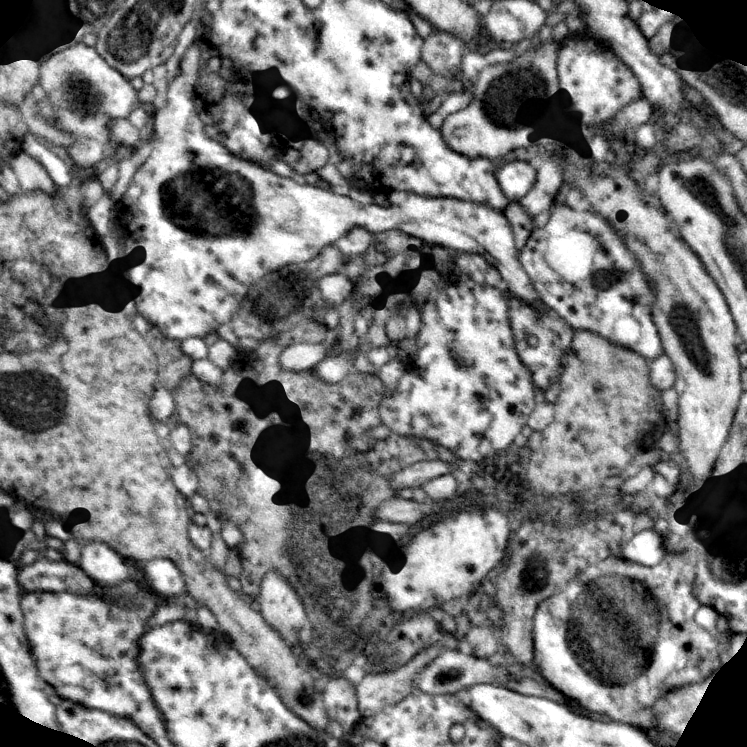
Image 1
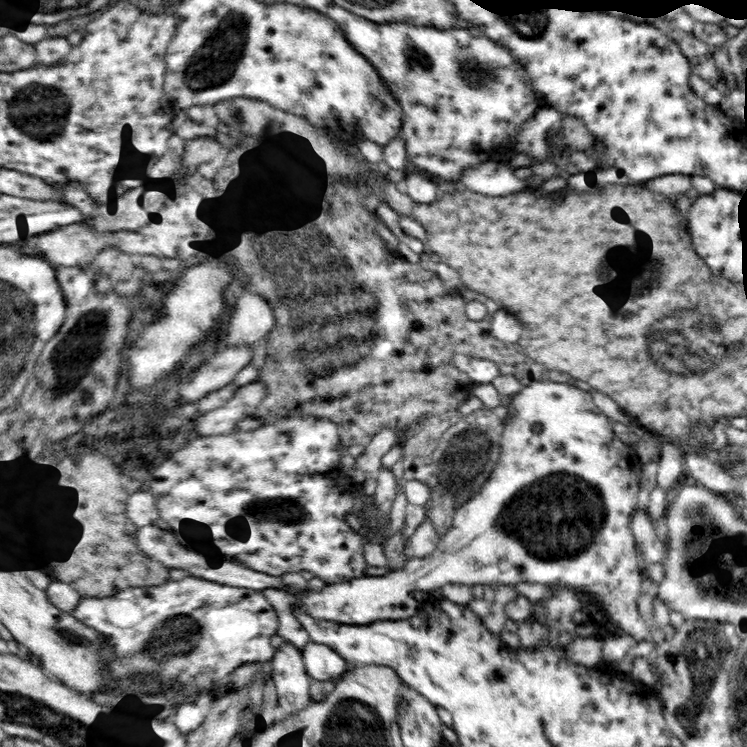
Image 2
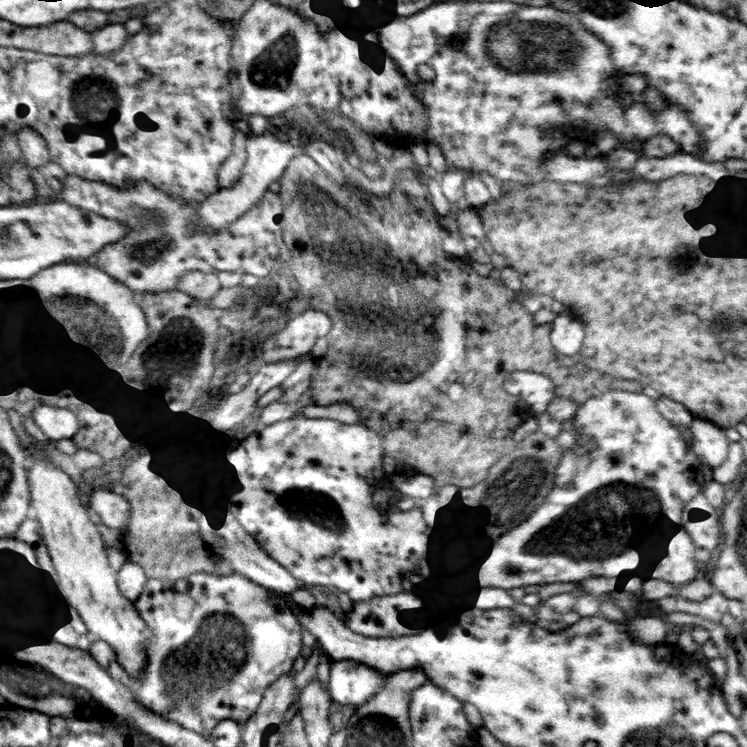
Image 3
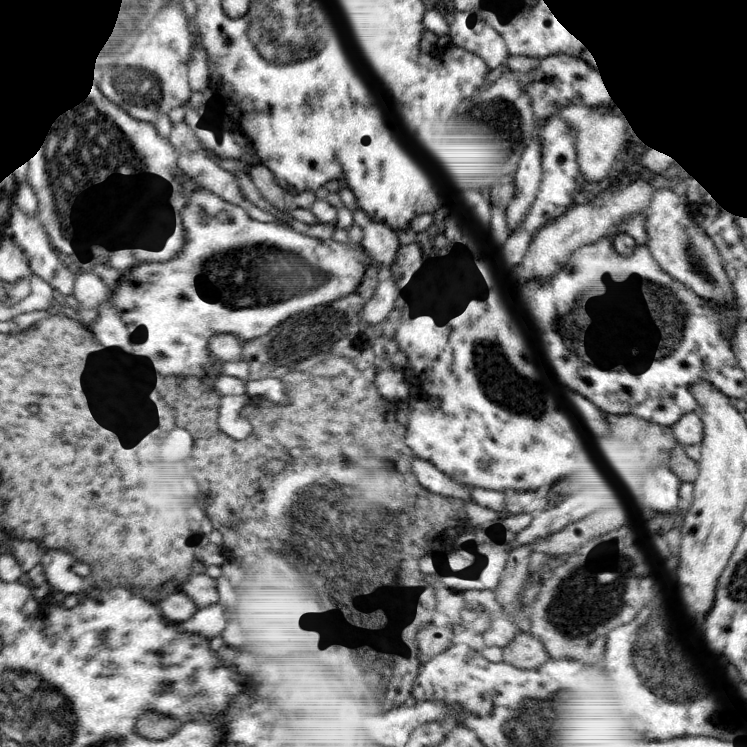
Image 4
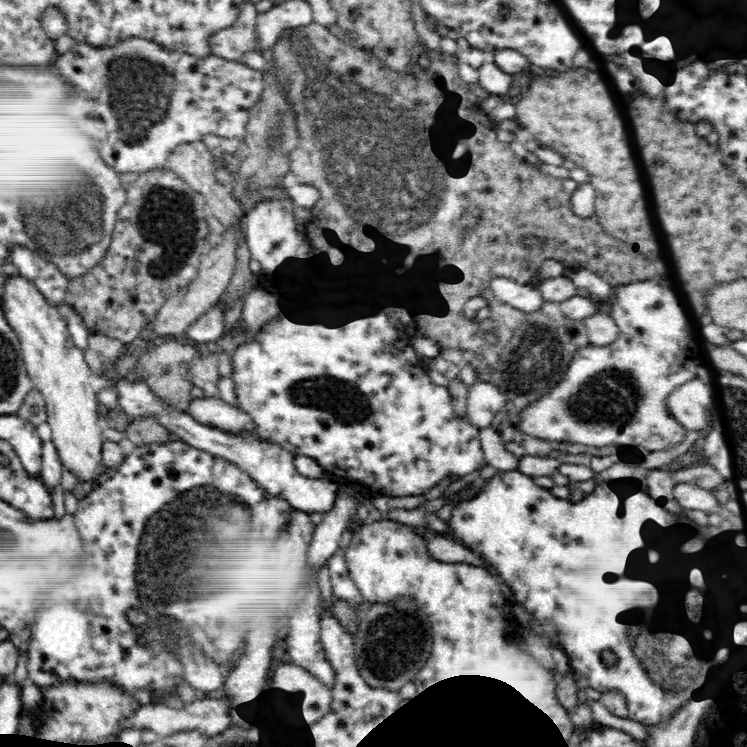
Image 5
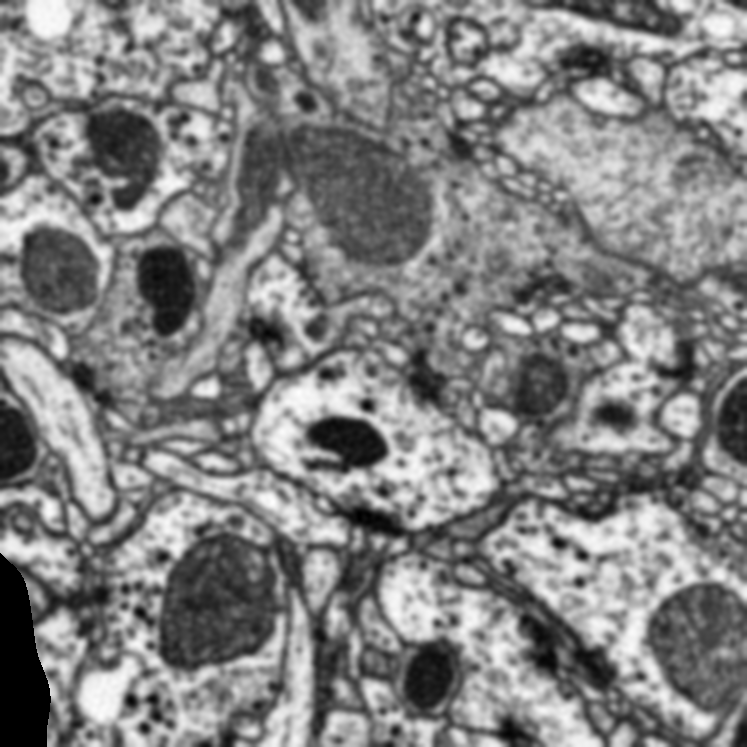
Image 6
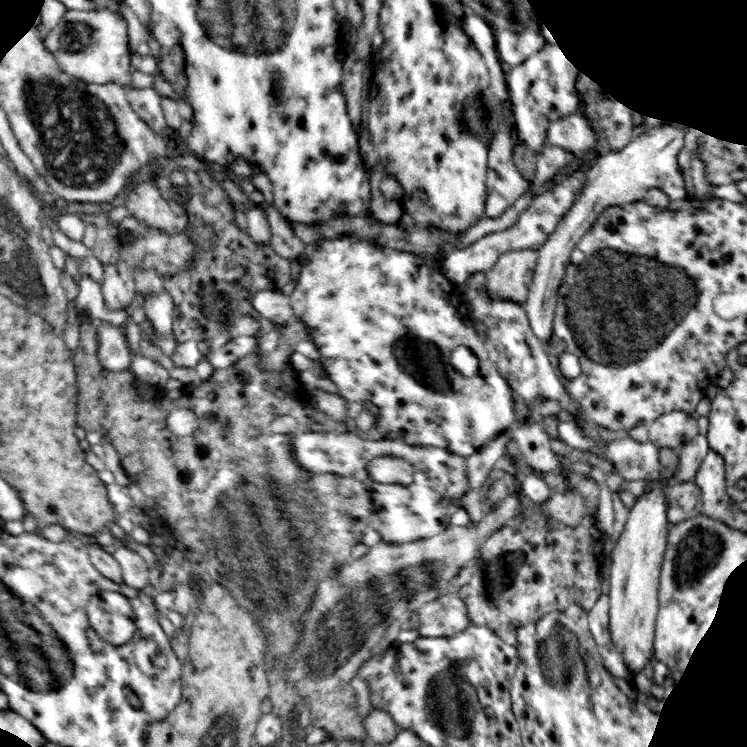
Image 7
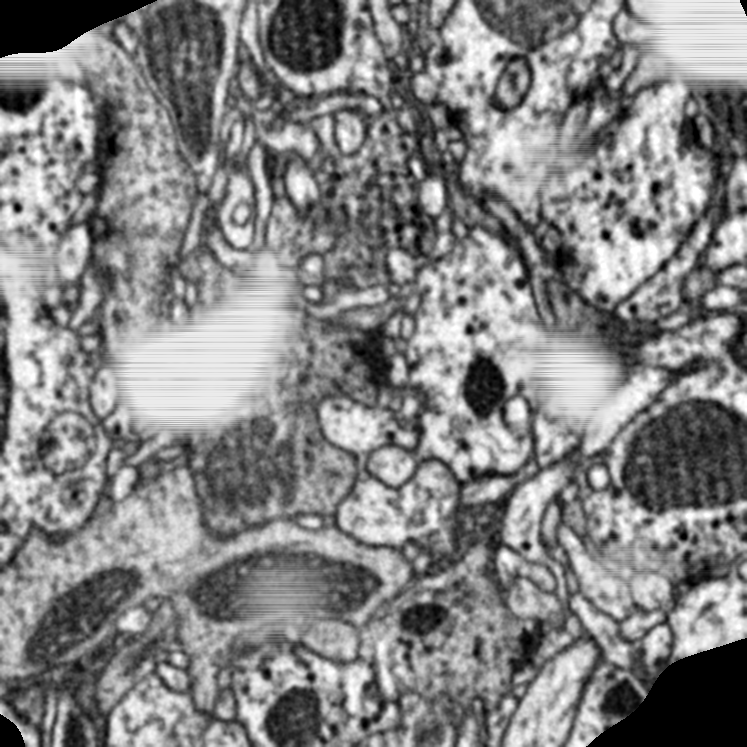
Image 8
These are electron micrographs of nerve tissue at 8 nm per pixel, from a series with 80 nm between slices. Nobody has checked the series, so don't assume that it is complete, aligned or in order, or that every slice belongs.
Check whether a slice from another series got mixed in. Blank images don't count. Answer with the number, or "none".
none

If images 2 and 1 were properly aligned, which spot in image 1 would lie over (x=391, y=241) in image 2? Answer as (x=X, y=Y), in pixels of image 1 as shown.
(x=222, y=539)

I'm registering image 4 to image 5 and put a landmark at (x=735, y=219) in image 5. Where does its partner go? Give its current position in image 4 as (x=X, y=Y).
(x=1, y=391)

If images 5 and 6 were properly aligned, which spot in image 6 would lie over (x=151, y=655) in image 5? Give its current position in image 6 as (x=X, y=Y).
(x=192, y=710)

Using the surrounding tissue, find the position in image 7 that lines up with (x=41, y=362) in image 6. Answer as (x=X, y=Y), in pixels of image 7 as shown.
(x=620, y=606)

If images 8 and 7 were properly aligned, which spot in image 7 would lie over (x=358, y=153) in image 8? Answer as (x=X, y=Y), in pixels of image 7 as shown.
(x=182, y=237)

